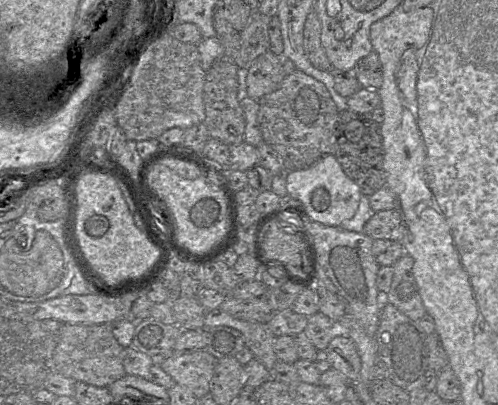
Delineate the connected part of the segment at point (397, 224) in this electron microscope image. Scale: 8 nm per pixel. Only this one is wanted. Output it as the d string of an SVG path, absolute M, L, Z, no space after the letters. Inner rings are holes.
M397 209L375 212L365 224L364 233L373 240L387 239L402 242L404 225L401 214Z

